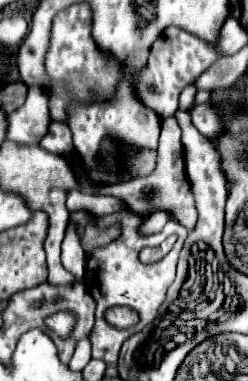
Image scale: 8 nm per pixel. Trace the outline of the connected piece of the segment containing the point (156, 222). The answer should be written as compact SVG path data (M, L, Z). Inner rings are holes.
M156 212L156 214L152 214L150 218L146 218L146 222L142 226L142 234L160 232L168 220L170 220L170 214L168 212Z

